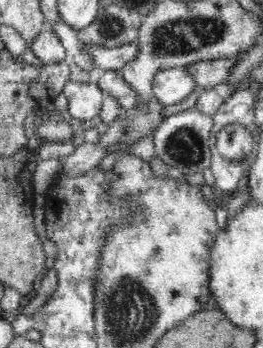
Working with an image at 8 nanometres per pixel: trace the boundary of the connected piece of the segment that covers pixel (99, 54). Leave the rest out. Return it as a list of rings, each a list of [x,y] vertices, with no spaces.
[[[139,41],[120,46],[119,48],[104,48],[98,44],[87,43],[90,54],[94,57],[94,68],[103,70],[123,69],[128,63],[139,57]]]

